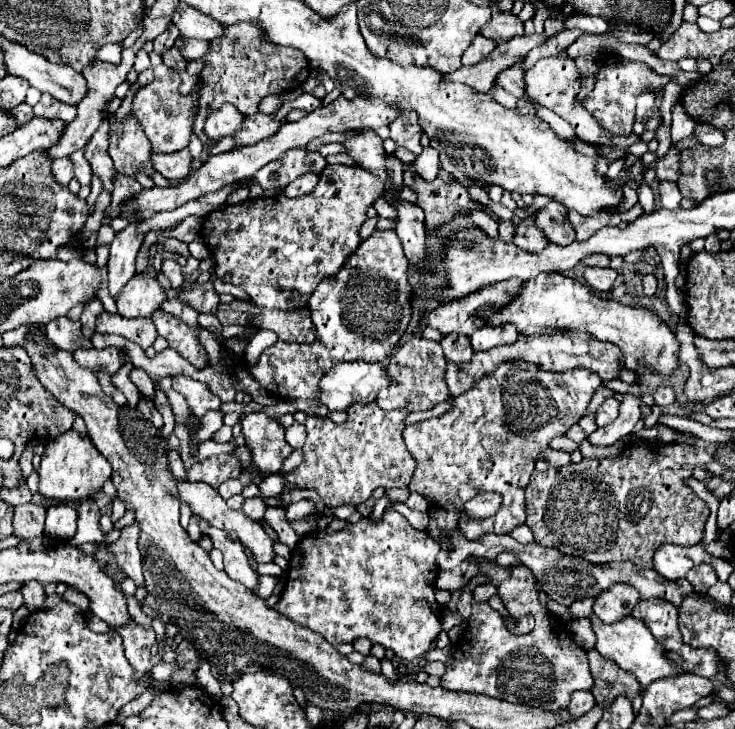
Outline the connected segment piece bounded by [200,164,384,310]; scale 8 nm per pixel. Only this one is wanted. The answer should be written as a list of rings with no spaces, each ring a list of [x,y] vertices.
[[[334,164],[326,166],[320,172],[316,188],[302,198],[288,198],[284,194],[278,194],[272,198],[250,198],[242,204],[224,204],[222,208],[204,216],[200,236],[212,252],[216,278],[222,280],[226,274],[232,274],[232,284],[248,292],[256,306],[298,310],[306,306],[312,290],[324,278],[328,278],[328,274],[336,274],[336,270],[340,270],[348,256],[358,248],[358,230],[366,220],[366,210],[382,194],[384,182],[378,176],[370,174],[364,168]]]

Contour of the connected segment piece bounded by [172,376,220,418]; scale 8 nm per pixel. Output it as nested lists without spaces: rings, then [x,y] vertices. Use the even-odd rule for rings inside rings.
[[[176,376],[172,382],[172,388],[182,394],[190,406],[190,410],[202,418],[208,410],[218,410],[220,408],[220,398],[216,398],[206,384],[196,382],[188,376]]]

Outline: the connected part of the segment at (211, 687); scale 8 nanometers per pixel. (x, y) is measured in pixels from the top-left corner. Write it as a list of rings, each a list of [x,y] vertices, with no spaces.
[[[202,660],[200,668],[198,668],[196,672],[196,677],[198,686],[204,688],[208,694],[212,694],[212,696],[216,696],[216,698],[222,696],[222,694],[220,694],[220,682],[210,674],[210,664],[208,664],[206,660]]]

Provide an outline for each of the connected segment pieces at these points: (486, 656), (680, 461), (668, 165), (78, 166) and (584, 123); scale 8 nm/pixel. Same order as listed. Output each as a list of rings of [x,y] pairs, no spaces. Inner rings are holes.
[[[516,566],[510,580],[498,586],[498,596],[508,612],[522,612],[524,616],[532,614],[536,618],[534,630],[526,636],[512,636],[506,630],[500,612],[489,604],[472,604],[464,640],[454,648],[452,660],[446,664],[446,672],[440,678],[442,688],[486,694],[498,700],[538,706],[552,712],[566,708],[574,690],[592,690],[594,678],[588,668],[586,650],[574,644],[564,622],[556,620],[556,616],[540,606],[534,582],[536,578],[526,566]]]
[[[700,438],[696,440],[696,446],[634,442],[624,446],[616,458],[584,458],[580,464],[570,462],[562,468],[534,472],[526,490],[526,524],[534,534],[534,542],[594,564],[630,560],[640,568],[652,568],[656,548],[666,542],[680,546],[700,544],[710,510],[700,496],[684,486],[684,478],[692,476],[694,468],[702,468],[706,462],[712,462],[712,452],[716,452],[716,446]]]
[[[668,154],[662,158],[662,160],[658,160],[656,162],[656,174],[658,174],[658,180],[672,180],[672,182],[676,182],[676,178],[678,178],[678,160],[676,162],[672,162],[672,160],[666,160],[668,158]]]
[[[76,150],[70,158],[74,162],[74,174],[76,174],[76,178],[80,180],[82,186],[88,186],[90,178],[92,178],[92,170],[88,166],[88,160],[84,158],[84,150]]]
[[[560,56],[540,58],[534,64],[534,68],[526,72],[526,94],[524,94],[524,100],[538,102],[540,106],[546,106],[546,108],[554,110],[558,116],[562,116],[576,130],[576,136],[580,140],[596,146],[598,156],[604,158],[608,164],[612,164],[614,160],[626,158],[630,154],[630,150],[612,144],[612,134],[608,130],[604,130],[592,118],[592,114],[588,114],[588,110],[576,100],[578,92],[580,92],[580,72],[578,72],[578,68],[576,68],[576,64],[574,64],[572,58],[560,58]]]

